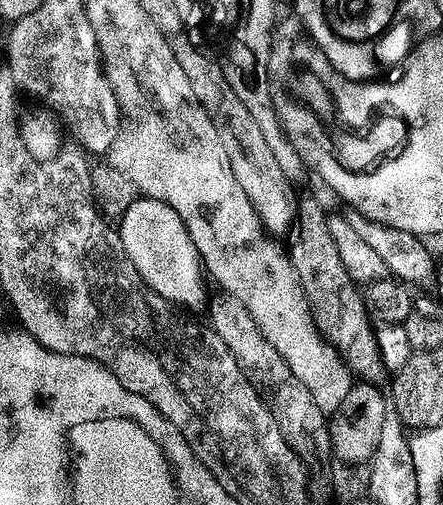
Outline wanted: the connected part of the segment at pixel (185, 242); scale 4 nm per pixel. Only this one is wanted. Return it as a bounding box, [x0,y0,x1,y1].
[120,197,208,309]

